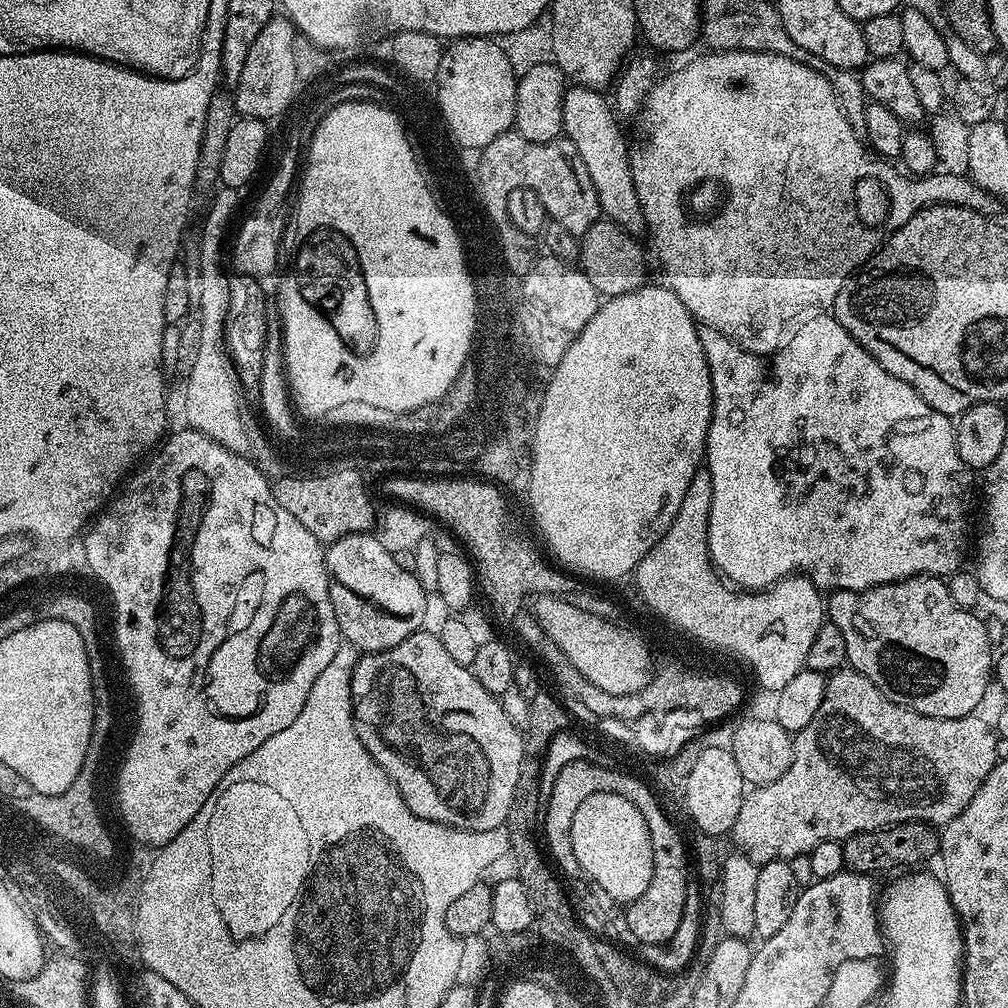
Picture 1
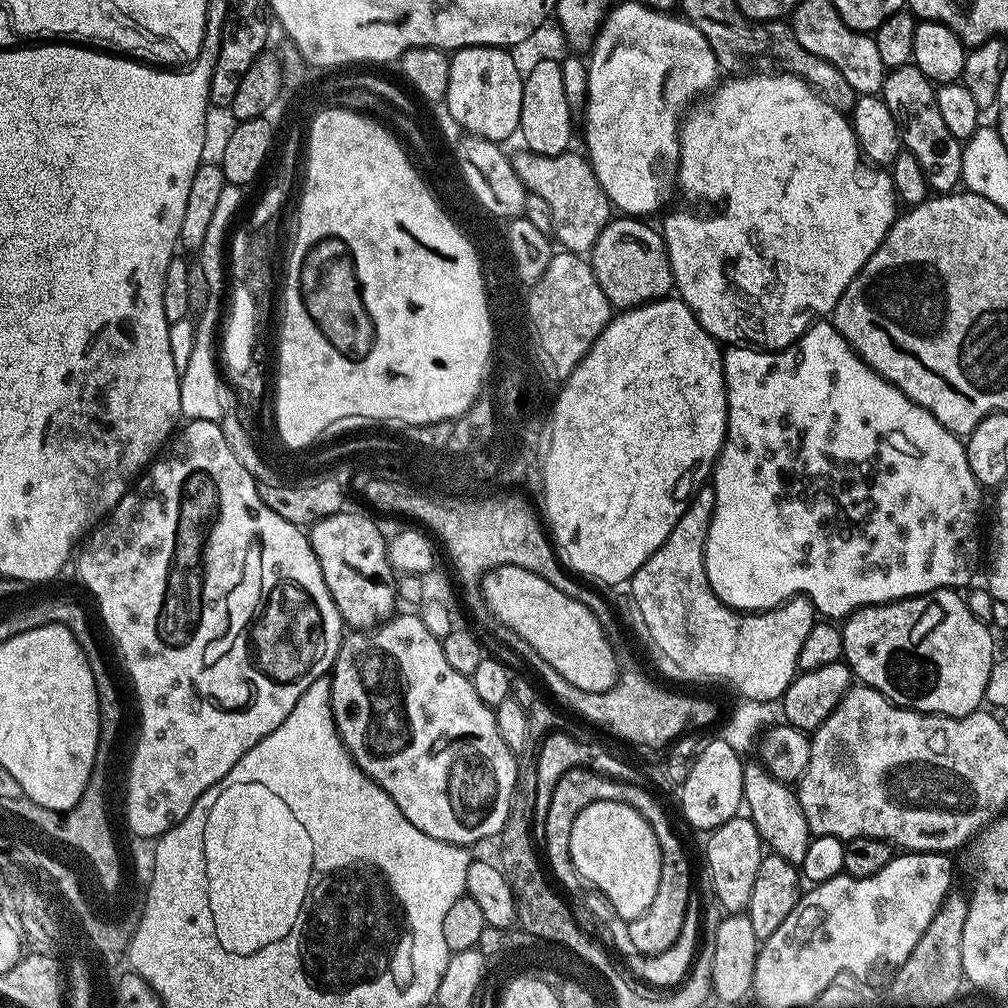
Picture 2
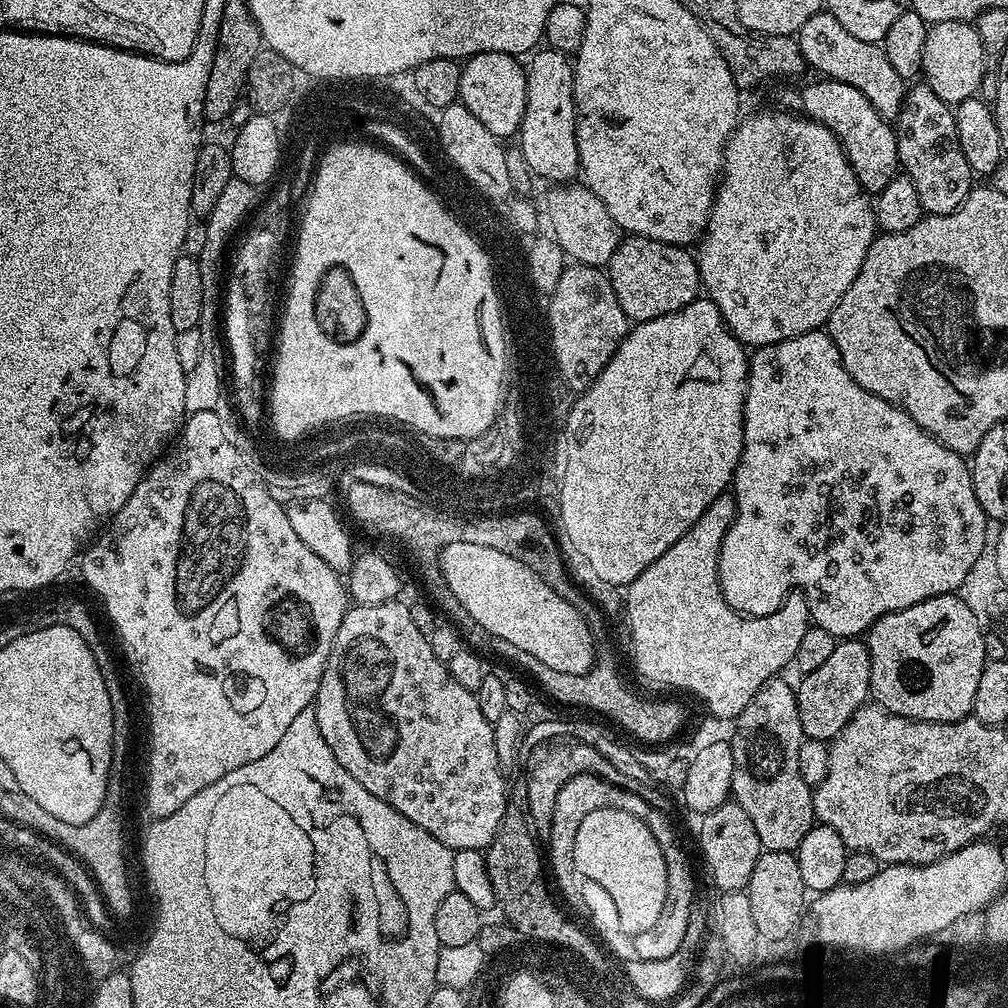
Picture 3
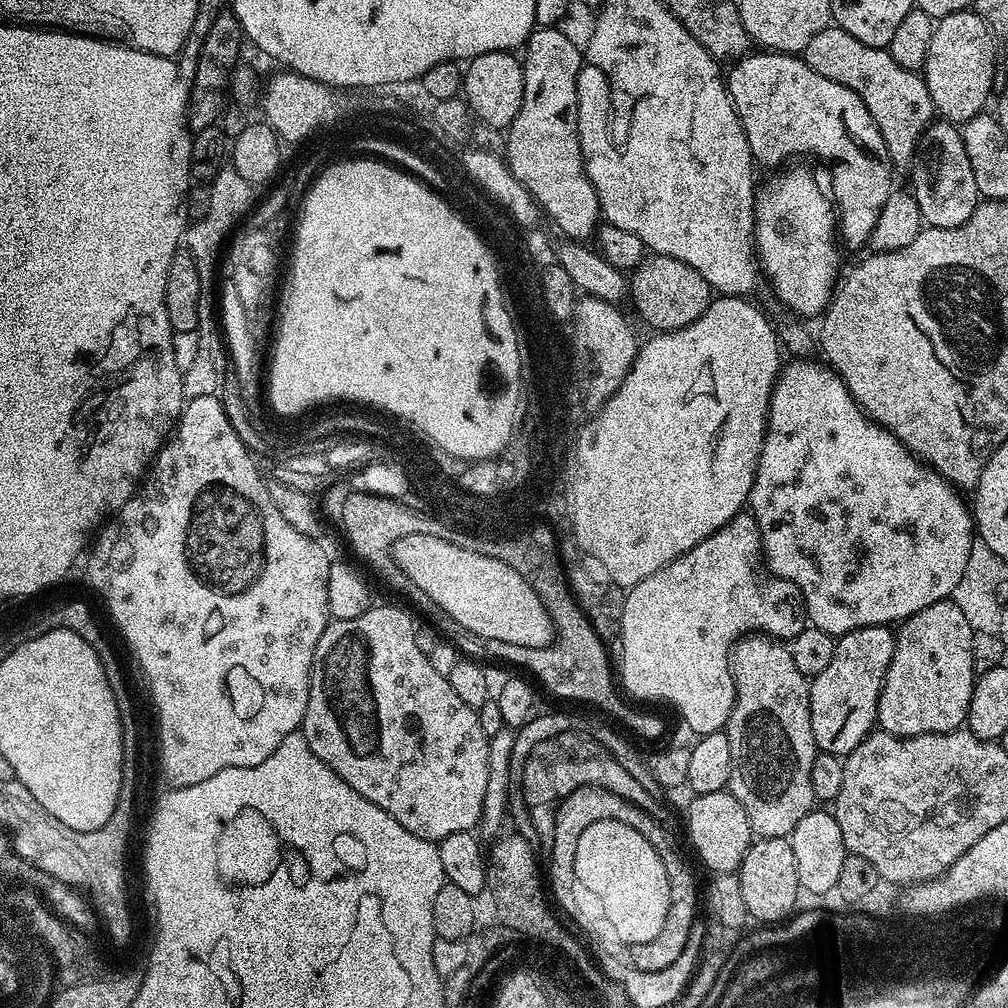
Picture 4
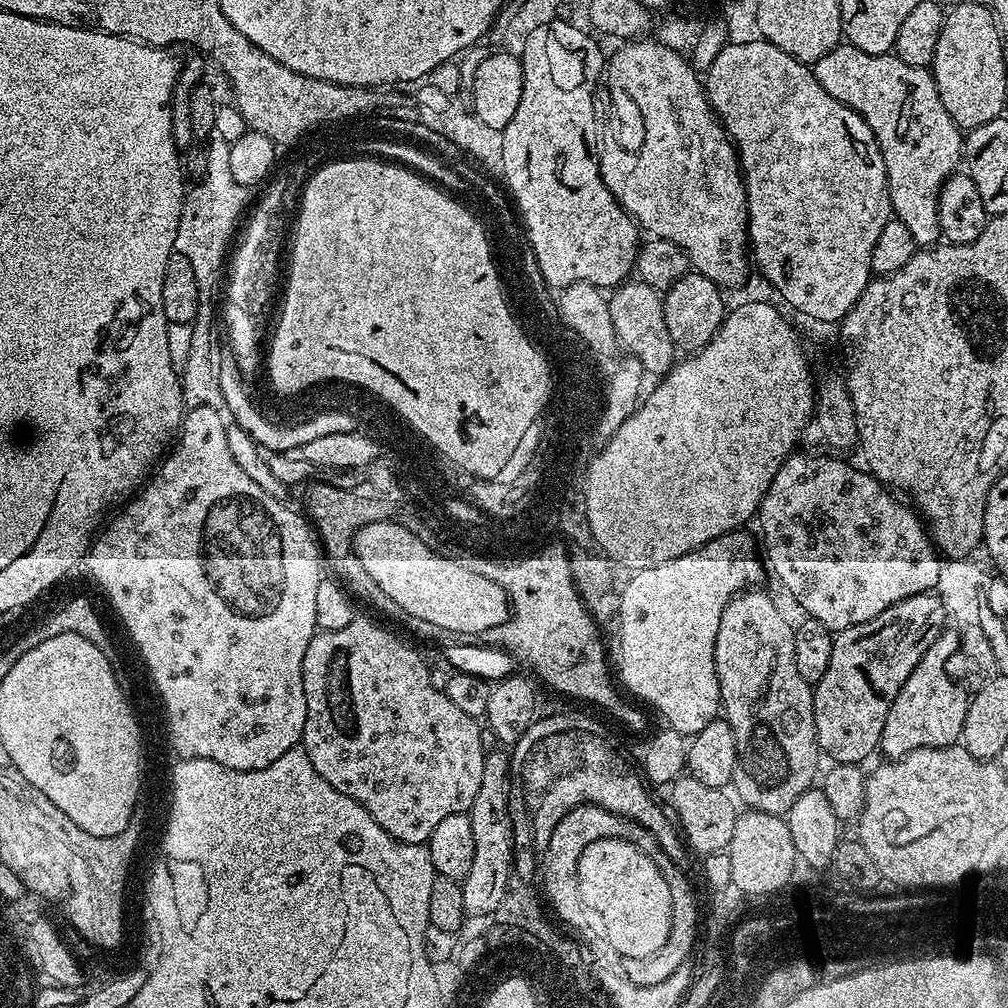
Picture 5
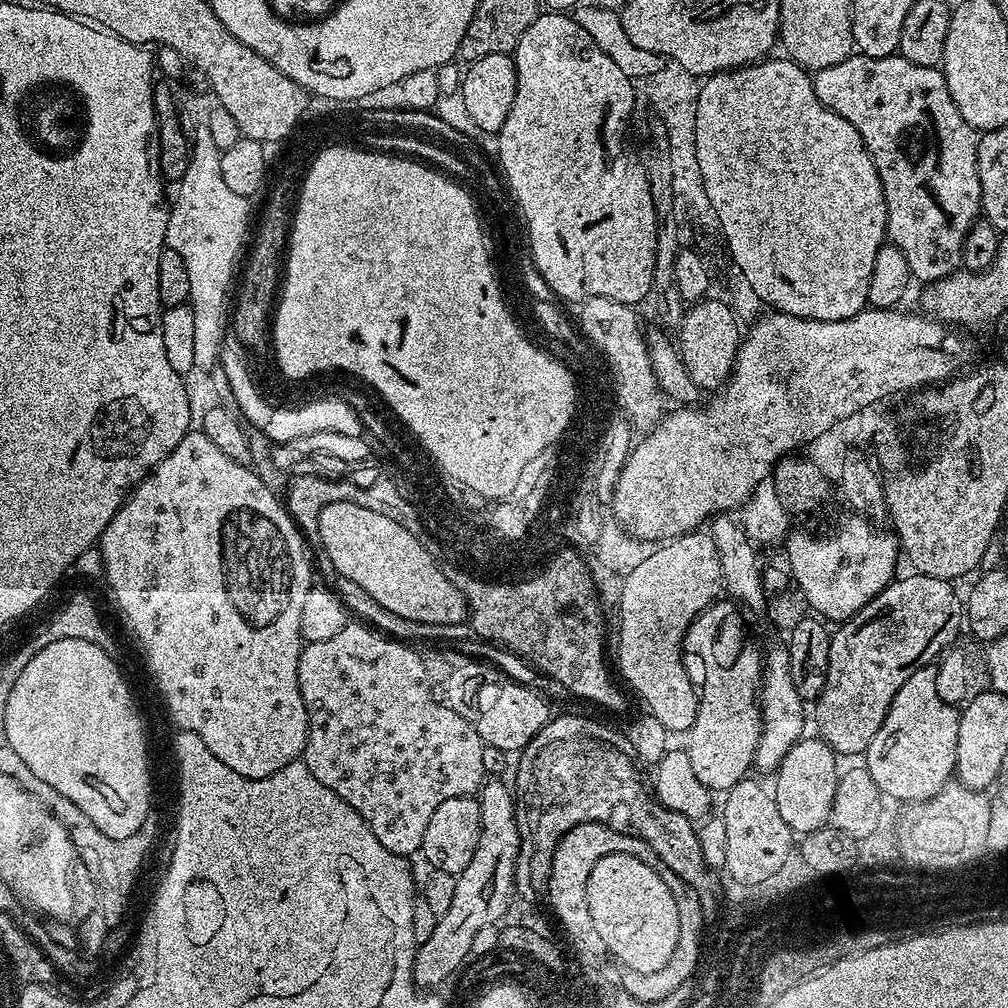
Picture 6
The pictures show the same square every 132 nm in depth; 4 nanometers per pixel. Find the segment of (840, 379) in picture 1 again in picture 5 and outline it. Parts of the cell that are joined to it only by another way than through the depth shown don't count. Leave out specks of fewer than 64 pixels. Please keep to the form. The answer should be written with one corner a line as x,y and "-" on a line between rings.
793,454
786,457
778,470
778,474
774,474
774,482
770,482
770,490
766,490
766,494
760,503
758,521
760,520
760,532
764,535
762,552
766,557
767,567
770,569
771,575
773,572
784,583
785,590
794,599
800,600
800,608
804,611
803,615
822,622
822,626
826,626
832,629
833,633
837,633
846,630
850,626
858,626
862,622
870,622
870,618
878,618
878,614
882,614
882,610
886,610
914,594
932,592
938,582
942,557
936,545
932,543
932,538
928,534
923,519
907,503
904,505
900,501
903,499
895,491
889,490
867,471
861,470
859,472
858,469
851,468
844,461
844,458
836,458
840,460
823,460
820,456
800,455

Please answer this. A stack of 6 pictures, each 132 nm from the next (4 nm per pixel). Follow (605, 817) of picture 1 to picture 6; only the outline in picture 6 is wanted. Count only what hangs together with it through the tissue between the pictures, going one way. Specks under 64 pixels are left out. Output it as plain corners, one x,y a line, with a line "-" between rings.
606,854
606,858
598,858
586,882
586,900
590,915
596,916
595,929
604,933
606,946
620,964
630,966
640,974
654,974
670,962
670,956
678,946
678,906
674,906
674,894
670,894
666,882
662,882
646,862
630,854

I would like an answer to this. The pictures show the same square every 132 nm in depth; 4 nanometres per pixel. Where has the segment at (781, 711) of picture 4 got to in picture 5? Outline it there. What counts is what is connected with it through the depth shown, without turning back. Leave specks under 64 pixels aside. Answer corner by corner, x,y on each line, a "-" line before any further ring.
748,588
740,592
727,603
719,619
718,634
715,635
715,674
718,678
721,709
724,719
731,726
734,734
736,762
734,774
732,775
732,788
736,790
737,799
751,811
774,813
776,815
787,815
787,812
798,800
798,798
808,788
813,785
813,780
818,768
818,758
820,759
819,744
816,741
816,731
814,730
813,716
813,685
810,685
800,674
794,659
794,632
795,627
792,622
777,608
775,602
760,588

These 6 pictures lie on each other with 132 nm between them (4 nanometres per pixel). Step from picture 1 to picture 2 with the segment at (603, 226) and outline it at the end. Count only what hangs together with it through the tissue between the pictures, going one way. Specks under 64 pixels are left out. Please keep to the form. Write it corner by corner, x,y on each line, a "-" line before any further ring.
613,218
598,236
590,253
590,263
598,284
616,310
639,308
653,300
671,297
674,292
672,266
664,237
640,218

